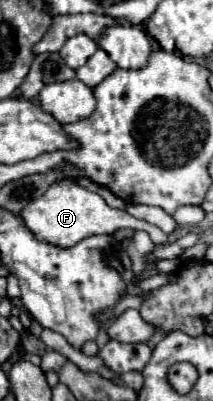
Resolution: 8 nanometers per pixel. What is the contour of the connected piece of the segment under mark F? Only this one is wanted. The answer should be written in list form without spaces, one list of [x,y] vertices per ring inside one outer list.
[[[63,179],[63,181],[53,183],[41,197],[33,199],[21,211],[21,217],[25,219],[25,225],[35,233],[37,239],[59,245],[59,247],[73,247],[85,237],[111,235],[119,229],[143,229],[149,233],[153,243],[167,243],[167,235],[159,227],[149,225],[147,221],[139,221],[123,209],[109,207],[101,195],[79,185],[75,179]]]

